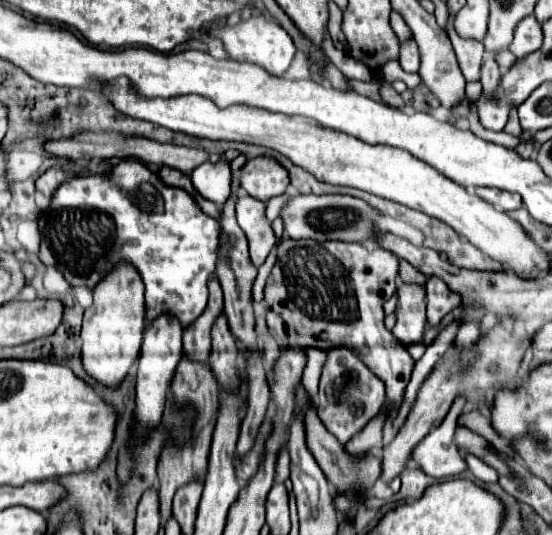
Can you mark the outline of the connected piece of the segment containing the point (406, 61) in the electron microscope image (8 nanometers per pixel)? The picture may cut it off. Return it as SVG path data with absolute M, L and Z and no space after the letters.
M410 40L410 42L404 42L402 48L400 48L400 66L404 72L418 72L418 64L420 64L420 58L418 58L418 48L416 48L416 42Z

